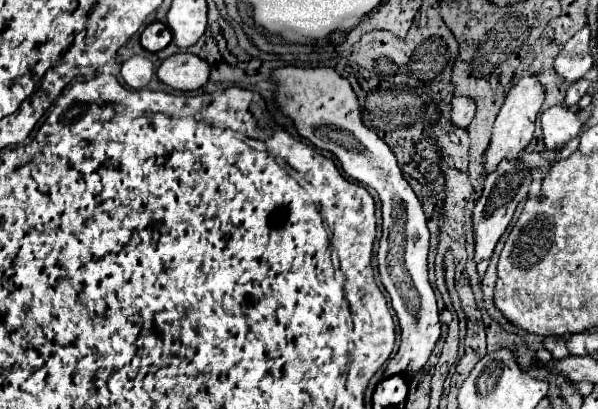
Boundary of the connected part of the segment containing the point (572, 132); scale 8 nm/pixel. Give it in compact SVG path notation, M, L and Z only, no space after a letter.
M552 106L540 116L540 126L544 134L544 146L556 150L578 136L582 120L578 110L564 110L564 106Z

